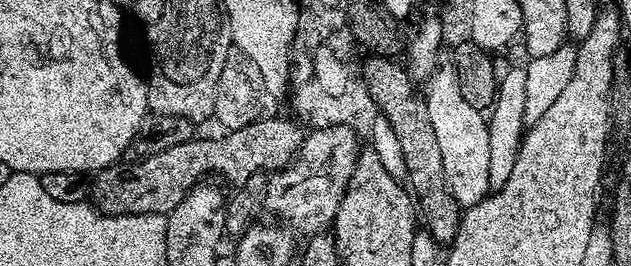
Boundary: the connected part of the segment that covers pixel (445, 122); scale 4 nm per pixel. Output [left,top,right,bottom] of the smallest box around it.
[422,61,490,208]

